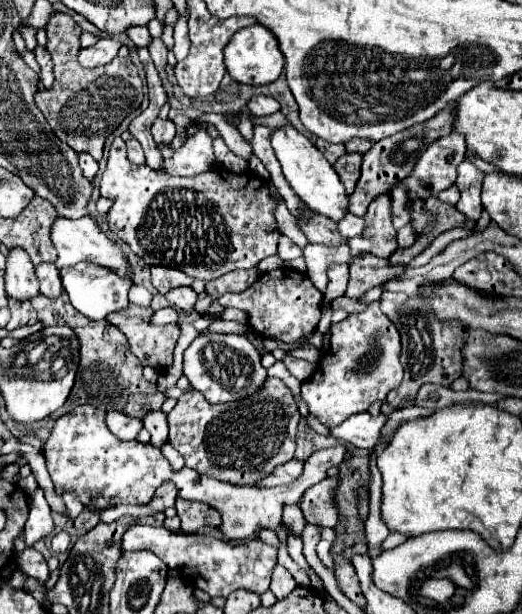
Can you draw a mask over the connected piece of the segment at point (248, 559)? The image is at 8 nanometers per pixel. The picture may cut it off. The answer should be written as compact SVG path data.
M131 525L127 533L123 533L121 551L135 551L135 549L153 551L169 569L179 569L181 573L185 573L189 583L195 581L197 585L197 575L199 575L201 579L205 579L203 589L211 597L227 597L231 591L237 589L249 589L255 593L267 591L271 581L271 571L277 563L277 547L257 539L241 545L229 545L209 535L169 533L165 527L151 527L151 525Z

